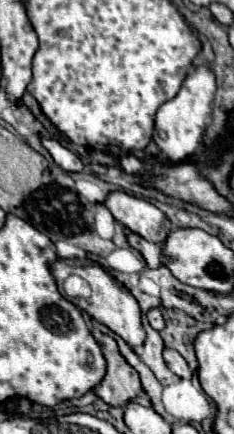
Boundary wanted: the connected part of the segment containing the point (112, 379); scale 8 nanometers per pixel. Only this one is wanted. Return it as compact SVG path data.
M102 335L100 339L102 353L106 357L108 369L106 377L98 383L94 393L108 405L120 407L128 403L132 397L142 393L142 385L138 385L138 373L126 365L126 359L118 353L116 341L110 335Z

